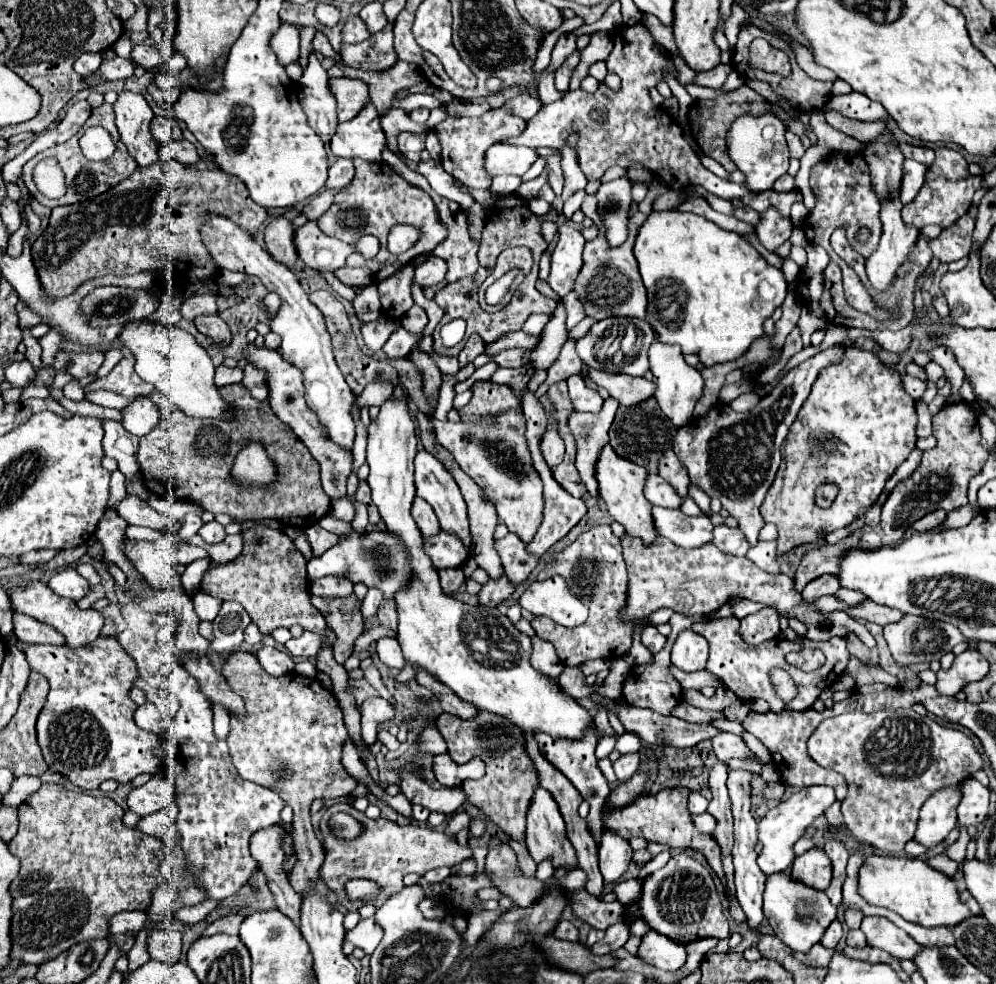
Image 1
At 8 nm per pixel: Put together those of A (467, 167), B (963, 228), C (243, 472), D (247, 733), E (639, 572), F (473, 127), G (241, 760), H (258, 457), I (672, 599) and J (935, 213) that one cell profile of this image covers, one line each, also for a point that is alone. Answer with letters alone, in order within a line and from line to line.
A F
B
C H
D G
E I
J

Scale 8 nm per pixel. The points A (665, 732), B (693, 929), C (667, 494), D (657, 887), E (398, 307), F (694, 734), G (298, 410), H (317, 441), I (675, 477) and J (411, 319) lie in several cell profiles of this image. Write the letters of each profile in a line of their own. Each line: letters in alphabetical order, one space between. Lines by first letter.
A F
B D
C
E
G H
I
J

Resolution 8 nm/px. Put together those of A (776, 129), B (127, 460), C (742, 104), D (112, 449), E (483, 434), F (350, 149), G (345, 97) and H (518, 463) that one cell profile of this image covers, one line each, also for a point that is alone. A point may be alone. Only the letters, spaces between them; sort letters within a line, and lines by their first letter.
A
B D
C
E H
F
G

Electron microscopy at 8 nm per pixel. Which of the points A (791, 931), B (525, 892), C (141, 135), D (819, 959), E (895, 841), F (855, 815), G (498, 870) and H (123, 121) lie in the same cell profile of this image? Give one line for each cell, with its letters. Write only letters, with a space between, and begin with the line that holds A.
A
B G
C H
D
E F

